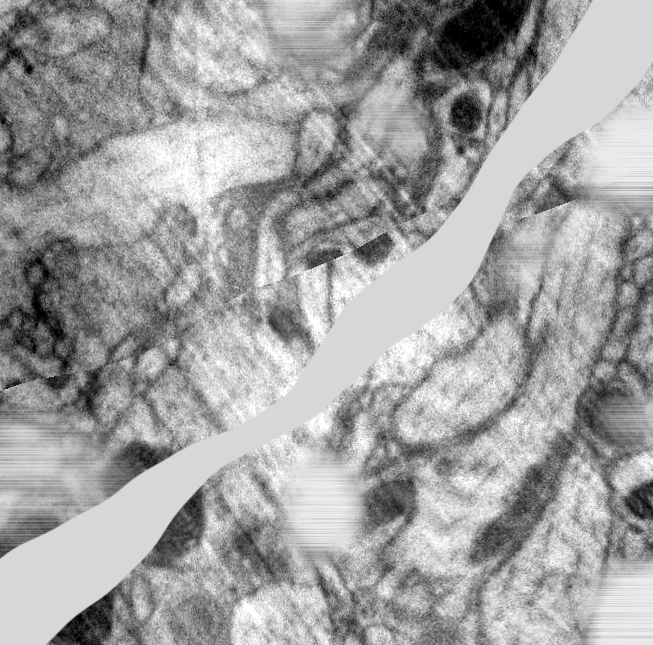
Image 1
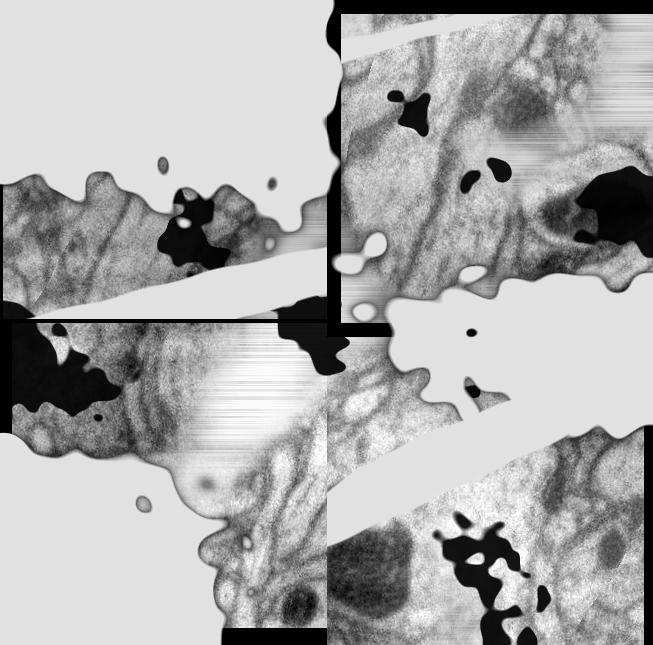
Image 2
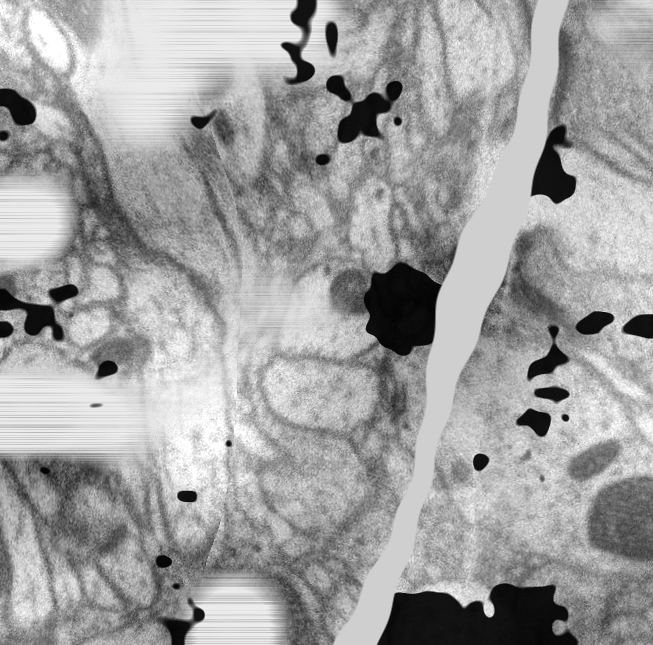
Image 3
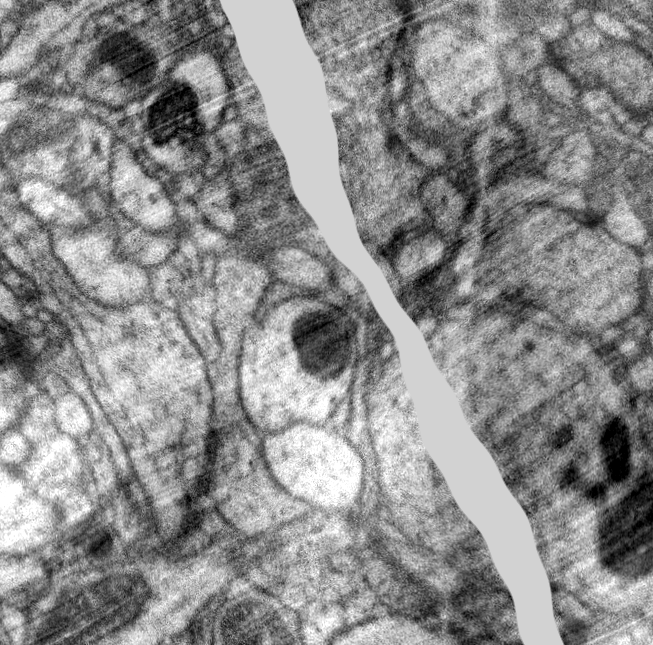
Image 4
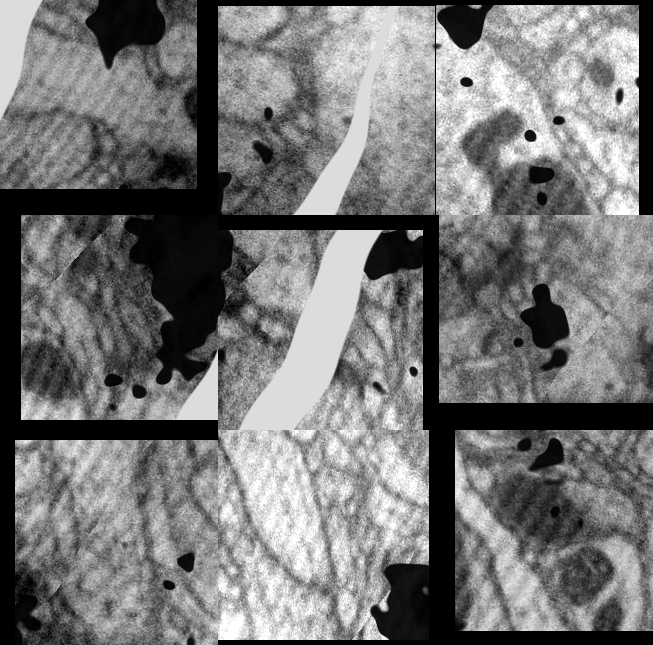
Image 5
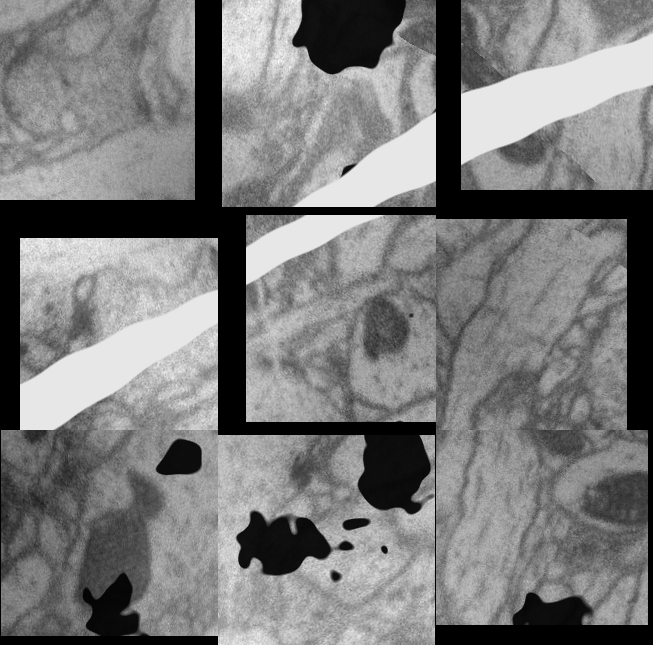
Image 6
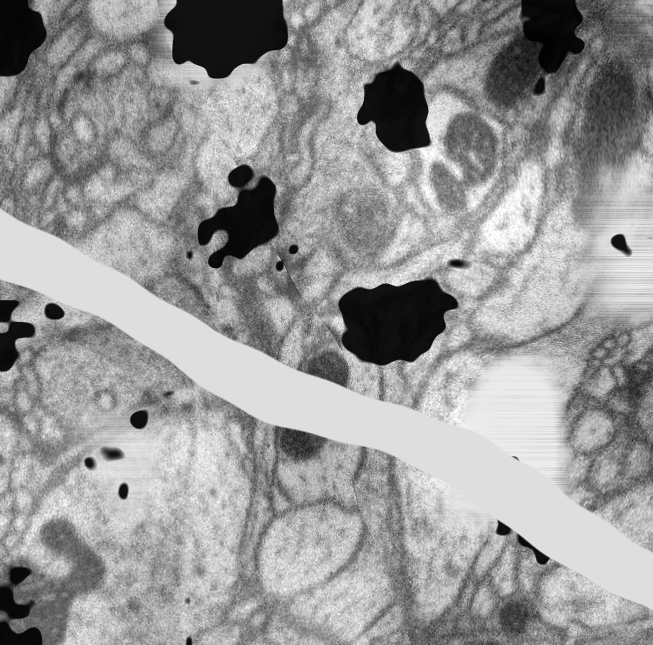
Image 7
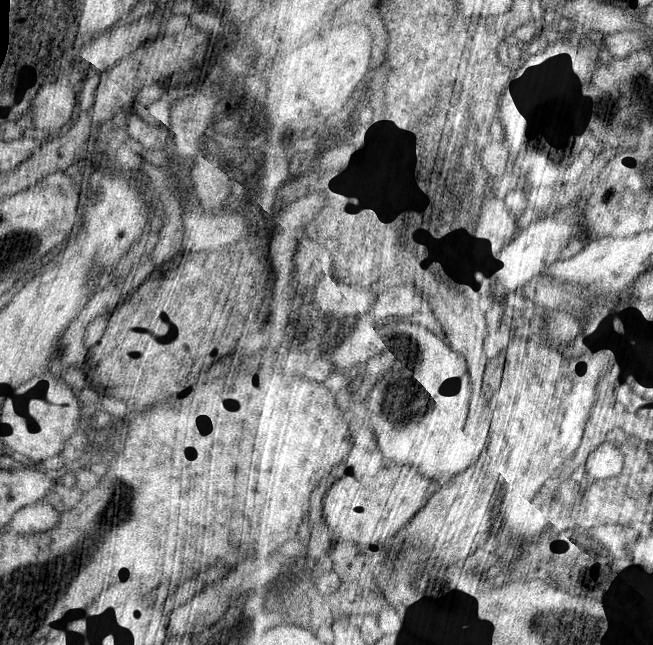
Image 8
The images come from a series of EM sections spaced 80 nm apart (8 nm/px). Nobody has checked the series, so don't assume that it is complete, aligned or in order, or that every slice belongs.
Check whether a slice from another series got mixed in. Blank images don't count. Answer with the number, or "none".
none

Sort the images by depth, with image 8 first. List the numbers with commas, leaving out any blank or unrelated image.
8, 4, 7, 5, 3, 6, 2, 1

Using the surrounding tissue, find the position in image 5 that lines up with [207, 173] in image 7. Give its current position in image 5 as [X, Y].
[601, 394]

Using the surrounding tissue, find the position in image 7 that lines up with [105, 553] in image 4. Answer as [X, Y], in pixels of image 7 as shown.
[509, 618]

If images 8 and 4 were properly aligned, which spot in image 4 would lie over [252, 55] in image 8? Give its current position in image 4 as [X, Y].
[529, 51]

